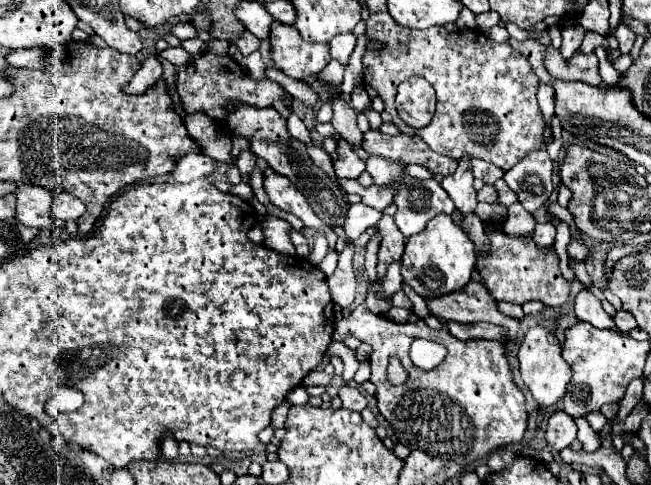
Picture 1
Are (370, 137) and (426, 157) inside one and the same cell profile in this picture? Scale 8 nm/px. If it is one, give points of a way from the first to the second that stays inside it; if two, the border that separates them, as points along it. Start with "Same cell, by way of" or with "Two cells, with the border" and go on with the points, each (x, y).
Same cell, by way of (393, 154)

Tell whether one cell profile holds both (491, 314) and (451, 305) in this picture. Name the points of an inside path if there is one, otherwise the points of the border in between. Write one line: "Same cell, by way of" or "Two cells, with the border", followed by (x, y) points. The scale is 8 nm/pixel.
Same cell, by way of (473, 316)

